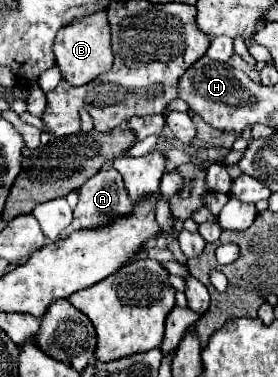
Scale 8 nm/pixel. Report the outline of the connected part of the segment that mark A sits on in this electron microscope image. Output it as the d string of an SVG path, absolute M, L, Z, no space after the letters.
M103 168L81 186L79 204L73 210L73 222L65 228L61 238L75 230L107 224L117 216L129 214L131 206L133 202L123 186L121 174L115 168Z

